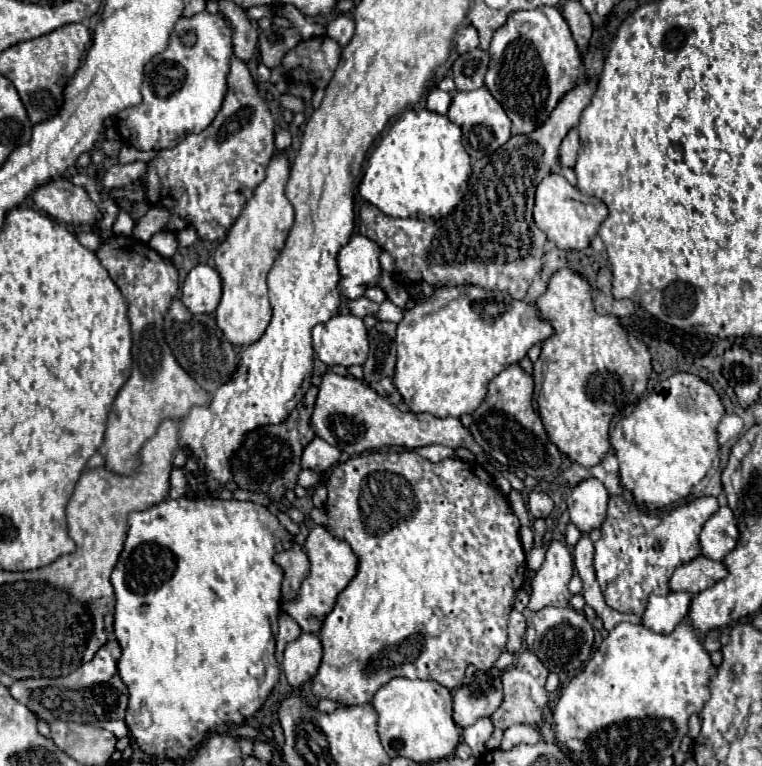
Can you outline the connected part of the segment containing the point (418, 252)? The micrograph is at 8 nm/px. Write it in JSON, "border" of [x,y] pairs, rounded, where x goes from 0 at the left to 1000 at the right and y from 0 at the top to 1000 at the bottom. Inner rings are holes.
{"border":[[[774,60],[772,68],[766,70],[766,104],[735,131],[735,136],[722,149],[719,159],[714,159],[706,170],[690,178],[672,178],[648,201],[622,209],[619,225],[614,232],[614,248],[606,264],[585,285],[575,290],[559,290],[549,285],[514,285],[486,264],[478,264],[472,269],[472,298],[470,298],[472,305],[496,316],[496,321],[517,337],[517,366],[528,376],[535,376],[551,368],[559,368],[564,373],[619,371],[619,373],[633,373],[635,379],[664,381],[680,392],[688,389],[701,360],[711,352],[711,334],[714,334],[714,319],[717,319],[717,305],[701,292],[701,285],[698,285],[701,251],[703,251],[703,243],[711,238],[711,232],[717,232],[724,225],[735,225],[735,217],[732,217],[735,185],[745,175],[748,167],[759,164],[764,144],[774,136],[774,128],[782,117],[782,104],[787,102],[790,84],[793,84],[793,68],[787,63]]]}

